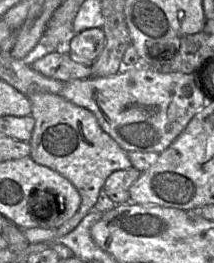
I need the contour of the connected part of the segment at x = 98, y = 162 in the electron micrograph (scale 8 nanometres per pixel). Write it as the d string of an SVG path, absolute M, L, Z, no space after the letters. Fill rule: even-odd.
M36 92L27 97L32 106L30 115L35 120L29 141L30 157L37 164L46 166L68 179L81 196L81 204L76 214L56 229L57 237L62 237L73 231L91 210L95 210L106 179L114 171L130 168L132 163L127 152L103 131L90 110L58 94Z

